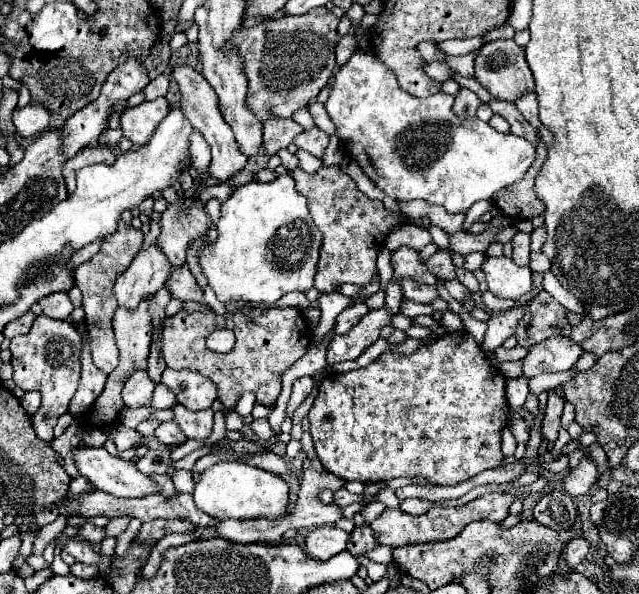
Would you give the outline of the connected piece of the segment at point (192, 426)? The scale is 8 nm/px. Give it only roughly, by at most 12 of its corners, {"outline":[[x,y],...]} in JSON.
{"outline":[[170,408],[186,438],[204,440],[212,432],[212,410]]}

